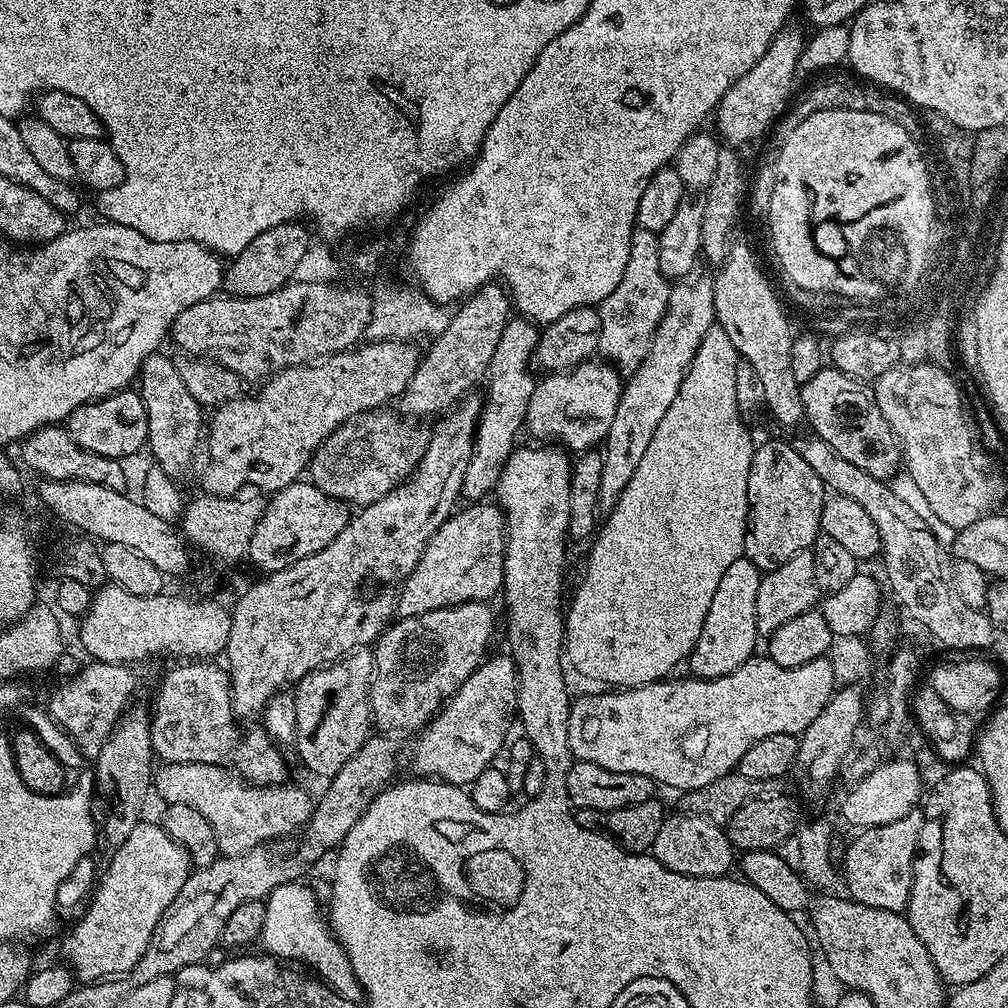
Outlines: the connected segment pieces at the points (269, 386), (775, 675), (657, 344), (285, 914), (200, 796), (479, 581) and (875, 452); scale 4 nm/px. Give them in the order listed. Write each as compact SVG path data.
M377 338L373 344L367 342L361 343L359 346L353 346L346 352L336 352L333 356L323 357L311 364L294 364L291 368L284 368L280 372L274 372L267 377L259 385L260 393L257 396L247 396L241 394L235 400L226 401L217 407L211 414L212 425L207 425L206 428L206 448L212 451L212 461L208 464L208 469L204 472L204 477L201 478L200 484L205 493L210 496L233 496L234 493L242 486L254 486L259 488L265 494L271 494L280 491L280 489L290 486L294 481L301 479L305 475L306 469L311 465L312 454L316 447L323 442L324 439L334 431L339 424L345 424L352 416L358 415L359 412L379 409L388 399L399 397L401 392L406 390L406 386L410 382L410 378L414 378L414 370L418 370L420 365L421 349L416 349L415 343L409 342L407 339L393 338Z
M760 654L755 658L746 661L738 670L734 670L729 676L714 678L713 680L676 680L677 678L665 678L657 680L655 684L644 684L640 688L625 688L623 690L596 690L589 696L580 696L571 701L572 709L568 715L568 737L570 738L570 750L576 760L589 760L598 766L606 766L606 770L615 772L633 772L634 774L646 774L657 785L665 784L668 788L677 788L677 793L683 794L693 792L702 786L710 786L718 778L722 778L727 772L733 771L739 765L742 754L754 746L754 742L762 742L762 738L770 738L770 734L790 734L796 736L822 714L826 702L832 697L832 693L838 687L835 670L828 658L821 658L814 662L806 662L806 666L794 666L793 668L783 668L778 666L778 662L769 660L767 655Z
M698 276L684 278L671 285L669 302L657 324L649 352L623 385L618 410L614 410L614 422L610 422L608 436L602 441L604 465L597 513L612 512L618 498L622 498L622 490L626 490L630 478L634 478L634 470L638 470L638 462L642 462L642 454L646 454L646 446L650 446L650 438L654 438L658 422L662 422L670 402L674 402L690 362L694 354L698 354L702 338L716 324L713 281L709 277L707 280Z
M304 882L295 884L283 884L273 890L266 898L266 922L262 926L262 934L259 943L264 944L263 951L267 955L276 957L281 962L292 962L292 959L301 960L319 979L330 985L335 992L342 998L347 1000L359 1001L362 993L360 983L354 974L354 970L350 966L350 958L344 953L344 948L337 942L335 936L332 935L332 929L326 919L325 913L322 911L322 904L316 901L316 896L310 889L304 885Z
M182 762L161 763L154 772L154 792L164 799L165 805L190 806L214 826L214 838L222 856L246 854L246 850L259 844L279 841L293 835L292 831L303 829L312 819L313 797L308 797L292 782L279 786L257 786L248 783L235 771L219 764Z
M472 502L467 506L469 508L461 507L459 510L452 513L446 522L442 522L442 526L438 526L438 530L430 538L428 544L422 550L422 554L418 558L418 562L414 566L411 573L405 576L398 588L398 595L396 596L395 611L401 617L420 616L426 614L428 611L438 610L444 607L458 606L460 603L470 603L472 601L491 601L491 596L501 591L504 586L504 513L500 511L495 503L486 504L488 502Z
M823 366L809 381L800 385L800 397L804 407L804 420L812 427L809 429L821 436L835 452L842 454L842 458L854 462L858 470L866 470L866 474L874 474L874 478L879 480L887 481L897 475L896 467L901 467L902 464L900 445L886 418L882 418L882 410L878 410L873 389L865 381L855 380L838 368Z

